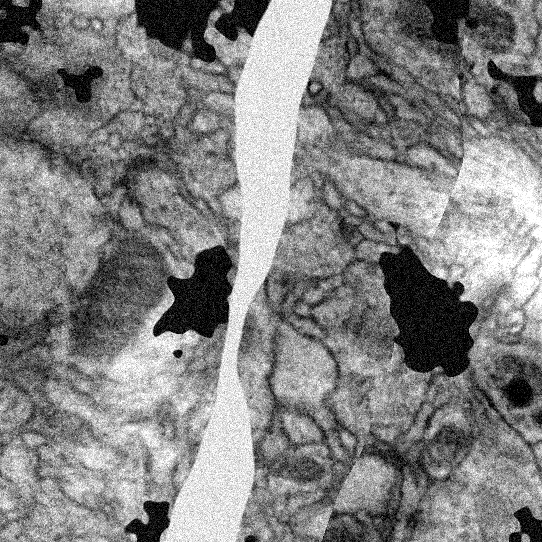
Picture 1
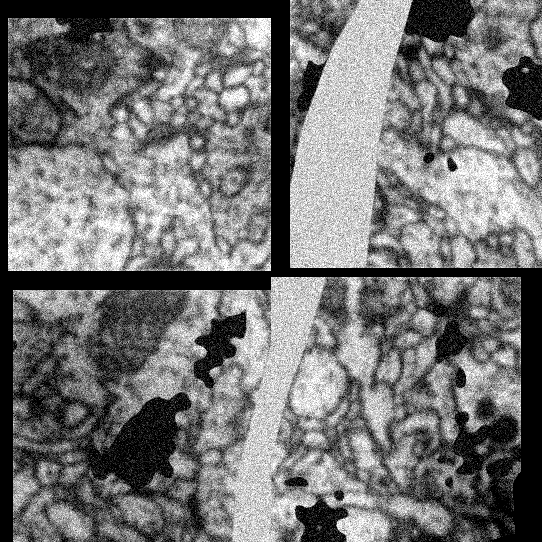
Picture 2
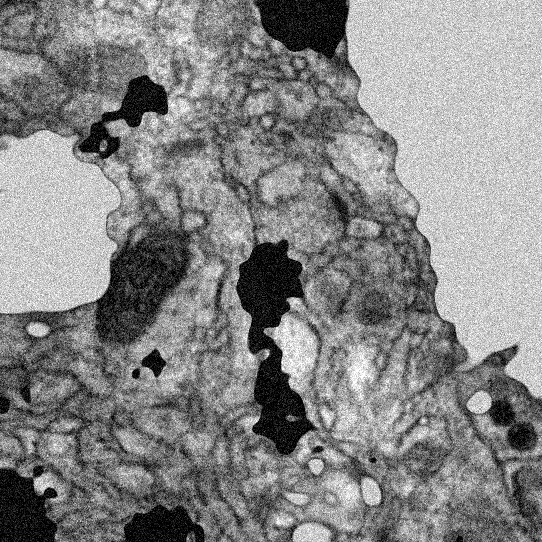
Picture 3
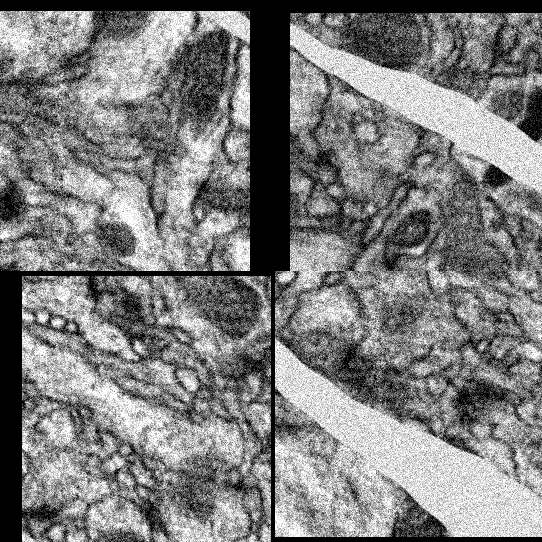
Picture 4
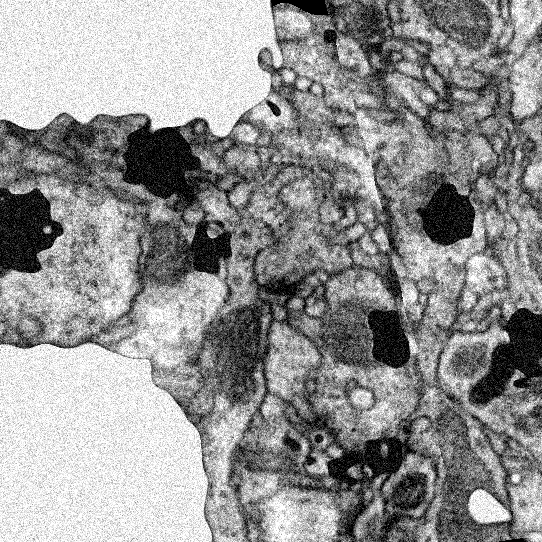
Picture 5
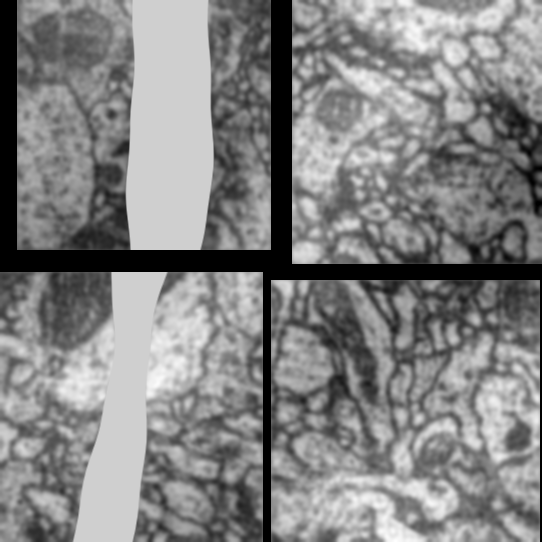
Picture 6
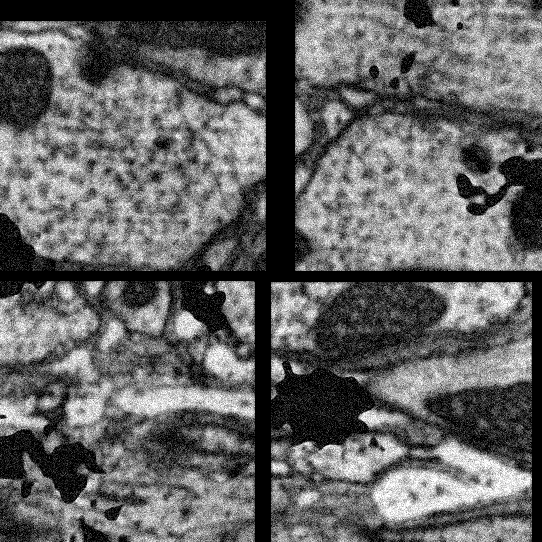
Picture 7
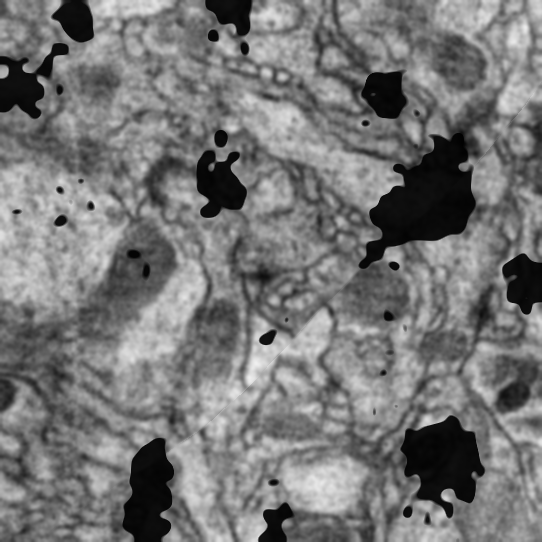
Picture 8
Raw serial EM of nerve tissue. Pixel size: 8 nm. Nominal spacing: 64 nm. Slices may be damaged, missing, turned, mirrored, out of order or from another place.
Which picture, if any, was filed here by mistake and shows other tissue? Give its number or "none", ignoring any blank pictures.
7

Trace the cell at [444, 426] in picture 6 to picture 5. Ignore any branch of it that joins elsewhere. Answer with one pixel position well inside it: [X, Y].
[409, 490]

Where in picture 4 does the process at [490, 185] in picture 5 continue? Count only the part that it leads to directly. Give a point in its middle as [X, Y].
[252, 498]

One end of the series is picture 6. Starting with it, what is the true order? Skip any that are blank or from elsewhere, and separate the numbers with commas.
6, 2, 3, 1, 8, 4, 5

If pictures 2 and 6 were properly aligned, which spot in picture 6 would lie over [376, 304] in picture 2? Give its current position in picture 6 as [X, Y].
[378, 309]

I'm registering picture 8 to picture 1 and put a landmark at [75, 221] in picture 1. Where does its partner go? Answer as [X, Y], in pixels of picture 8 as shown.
[91, 219]

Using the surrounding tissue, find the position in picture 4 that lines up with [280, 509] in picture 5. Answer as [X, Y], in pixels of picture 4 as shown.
[241, 245]

